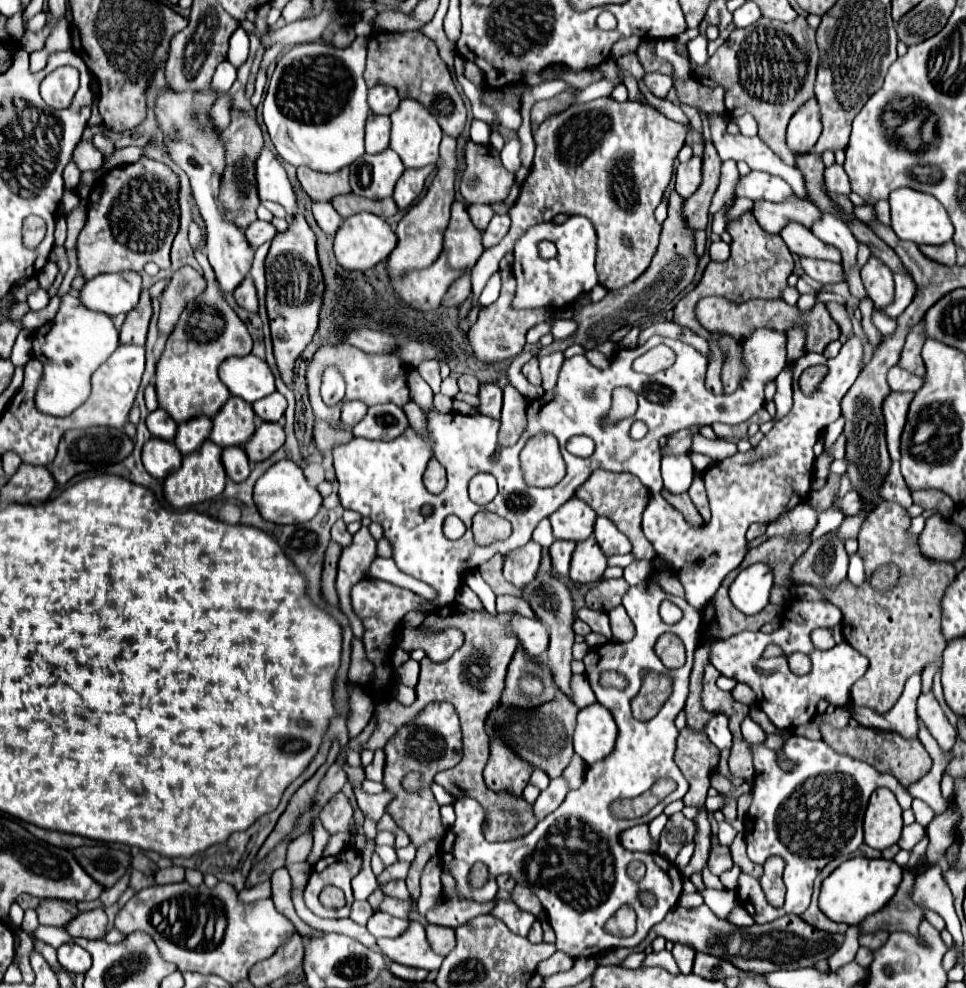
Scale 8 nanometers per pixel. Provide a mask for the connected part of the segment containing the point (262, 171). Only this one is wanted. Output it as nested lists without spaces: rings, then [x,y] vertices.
[[[263,147],[255,161],[255,177],[257,177],[257,193],[261,201],[275,201],[285,207],[287,211],[287,221],[295,217],[297,203],[295,203],[295,193],[291,189],[291,183],[287,179],[287,173],[283,165],[277,161],[277,157]]]

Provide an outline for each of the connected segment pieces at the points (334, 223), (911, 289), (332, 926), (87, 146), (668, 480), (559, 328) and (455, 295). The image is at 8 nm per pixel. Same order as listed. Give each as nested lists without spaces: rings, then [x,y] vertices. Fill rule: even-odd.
[[[327,201],[327,203],[313,203],[313,215],[315,215],[317,225],[319,225],[325,233],[331,233],[331,235],[339,229],[339,225],[341,225],[341,221],[343,221],[329,201]]]
[[[909,273],[905,275],[895,275],[895,299],[891,305],[883,307],[883,315],[887,315],[889,319],[897,319],[913,301],[915,295],[915,283],[913,277]]]
[[[295,889],[292,891],[293,905],[297,915],[311,927],[323,932],[335,932],[344,935],[351,935],[355,939],[359,939],[365,947],[373,947],[375,949],[375,937],[367,931],[366,926],[359,925],[350,918],[343,919],[322,919],[317,915],[313,915],[305,903],[303,903],[303,889]]]
[[[87,139],[79,141],[79,145],[73,151],[73,159],[75,159],[75,165],[79,167],[79,171],[89,171],[89,169],[97,171],[103,165],[103,155],[99,155],[99,151]]]
[[[687,453],[665,455],[661,461],[661,475],[663,475],[663,483],[665,483],[667,491],[671,491],[675,495],[685,493],[693,481],[693,465],[691,465]]]
[[[557,319],[557,321],[553,323],[551,335],[553,335],[553,339],[567,339],[567,337],[571,337],[575,331],[577,331],[577,323],[575,323],[575,321]]]
[[[463,275],[459,277],[455,283],[451,283],[451,287],[447,289],[447,295],[443,297],[443,307],[459,307],[463,305],[463,301],[471,295],[471,277]]]

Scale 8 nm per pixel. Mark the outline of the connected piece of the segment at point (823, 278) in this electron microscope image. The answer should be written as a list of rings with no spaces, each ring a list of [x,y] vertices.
[[[801,259],[803,271],[819,281],[821,285],[835,285],[845,281],[843,279],[843,267],[841,263],[831,263],[831,261],[817,261],[817,259]]]

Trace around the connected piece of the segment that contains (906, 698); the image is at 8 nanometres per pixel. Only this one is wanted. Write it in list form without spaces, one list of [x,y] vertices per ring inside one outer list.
[[[913,675],[913,677],[907,679],[905,691],[891,711],[879,715],[879,713],[873,713],[871,709],[853,709],[851,705],[849,705],[849,711],[851,711],[853,719],[857,719],[865,727],[879,727],[879,729],[885,729],[885,731],[895,731],[897,735],[905,735],[905,739],[915,739],[917,733],[919,733],[919,723],[917,723],[917,715],[915,715],[915,703],[917,703],[919,695],[921,695],[921,675]]]

